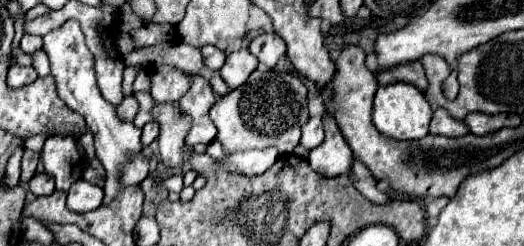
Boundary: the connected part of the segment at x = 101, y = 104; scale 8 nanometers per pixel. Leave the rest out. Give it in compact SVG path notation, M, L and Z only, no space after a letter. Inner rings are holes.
M68 20L60 28L48 32L44 36L44 52L50 58L52 76L56 78L56 86L58 86L60 98L72 110L76 110L78 114L84 114L84 120L86 120L88 128L94 134L96 156L100 158L102 166L106 168L106 184L104 184L104 200L102 200L102 204L108 206L124 190L124 186L120 184L122 166L128 164L128 160L132 160L132 156L142 150L140 130L132 122L120 120L116 116L116 108L102 98L102 94L98 90L98 84L96 84L94 56L90 54L88 46L84 44L84 34L82 34L80 24L76 20Z

